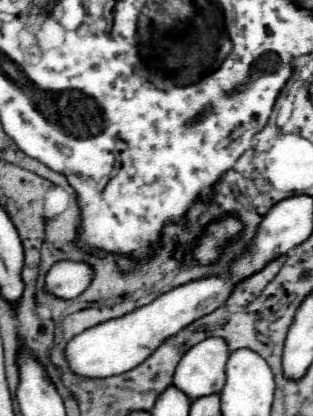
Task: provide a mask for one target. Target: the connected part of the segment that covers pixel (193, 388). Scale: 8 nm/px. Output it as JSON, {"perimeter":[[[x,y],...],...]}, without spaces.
{"perimeter":[[[206,338],[190,348],[174,374],[172,386],[182,390],[190,400],[218,394],[226,382],[226,360],[230,350],[222,338]]]}

